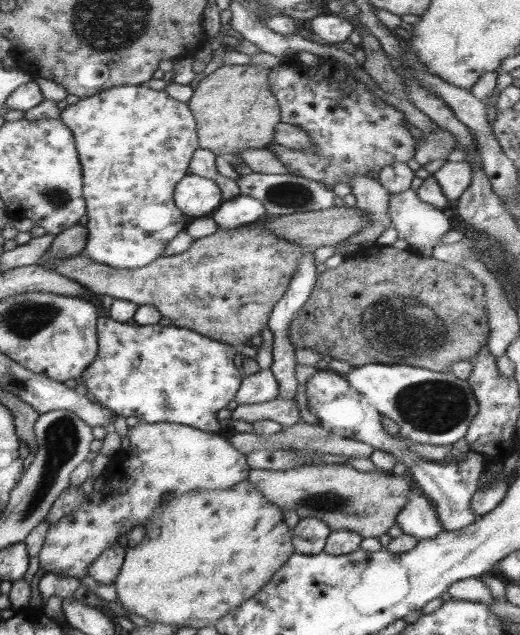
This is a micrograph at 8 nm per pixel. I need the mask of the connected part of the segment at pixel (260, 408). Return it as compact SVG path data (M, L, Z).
M277 397L262 403L236 405L230 411L229 418L249 423L268 419L277 422L282 428L301 421L294 399Z

